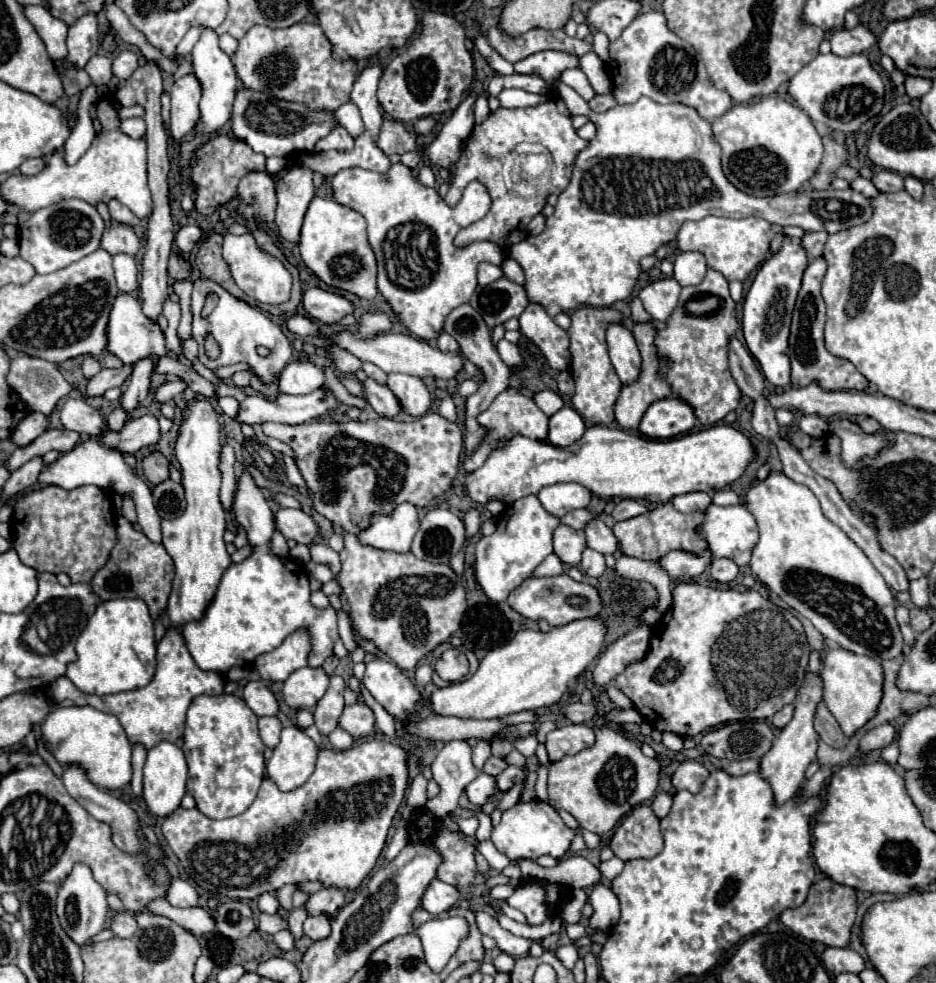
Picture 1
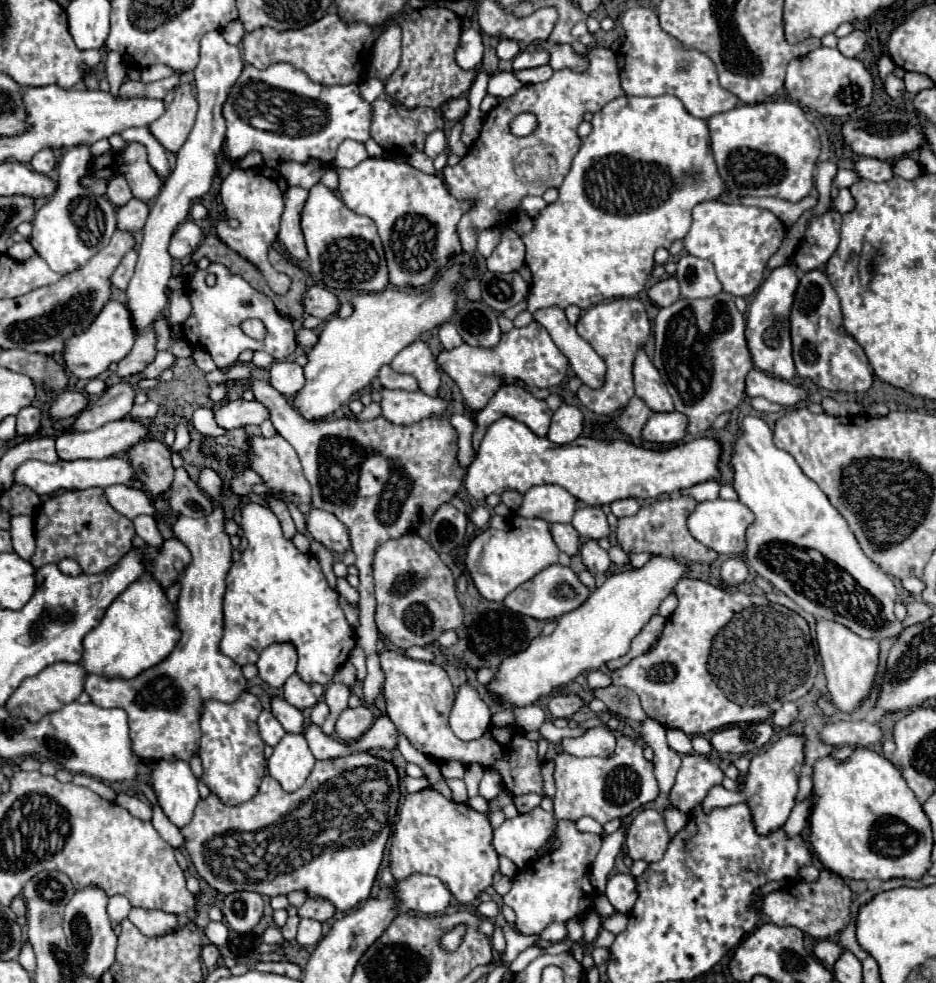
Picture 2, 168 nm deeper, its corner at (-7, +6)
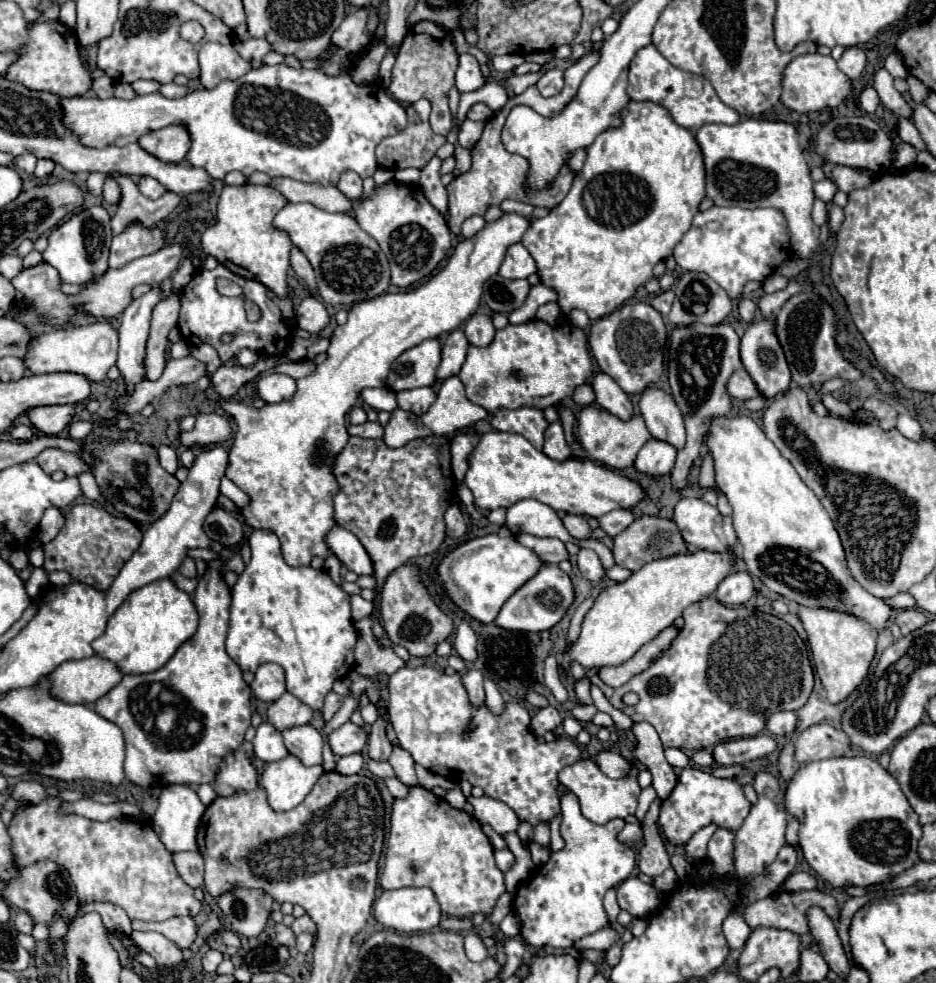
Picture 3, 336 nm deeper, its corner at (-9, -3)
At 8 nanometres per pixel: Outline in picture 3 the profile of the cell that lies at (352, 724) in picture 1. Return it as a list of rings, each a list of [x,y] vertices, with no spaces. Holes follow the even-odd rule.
[[[352,722],[342,724],[338,730],[334,730],[328,736],[330,748],[334,754],[338,756],[346,756],[346,754],[354,754],[354,752],[362,752],[362,748],[366,746],[368,740],[368,732],[362,726],[356,726]]]

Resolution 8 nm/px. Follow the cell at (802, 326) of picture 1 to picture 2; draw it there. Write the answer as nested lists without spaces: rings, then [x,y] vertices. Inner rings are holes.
[[[814,269],[800,277],[800,285],[794,295],[790,311],[790,335],[792,335],[792,353],[794,365],[800,377],[812,379],[816,385],[830,391],[848,391],[864,393],[872,385],[872,371],[868,357],[854,337],[848,335],[842,323],[840,299],[830,285],[824,271]]]

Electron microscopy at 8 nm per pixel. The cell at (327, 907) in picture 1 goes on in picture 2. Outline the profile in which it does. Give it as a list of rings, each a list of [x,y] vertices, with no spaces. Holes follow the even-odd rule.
[[[306,899],[306,903],[298,909],[300,917],[310,917],[316,921],[328,921],[330,917],[334,917],[334,907],[330,901],[324,899]]]

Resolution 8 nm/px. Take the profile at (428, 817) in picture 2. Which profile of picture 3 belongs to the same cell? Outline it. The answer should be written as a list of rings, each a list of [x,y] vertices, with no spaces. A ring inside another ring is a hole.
[[[412,786],[408,798],[394,800],[390,818],[390,836],[386,848],[386,862],[380,884],[384,890],[396,890],[404,886],[428,886],[442,906],[444,914],[466,918],[476,912],[490,914],[498,896],[506,892],[504,872],[494,862],[494,848],[488,836],[482,832],[480,822],[464,810],[452,808],[444,798],[434,796],[422,786]]]

